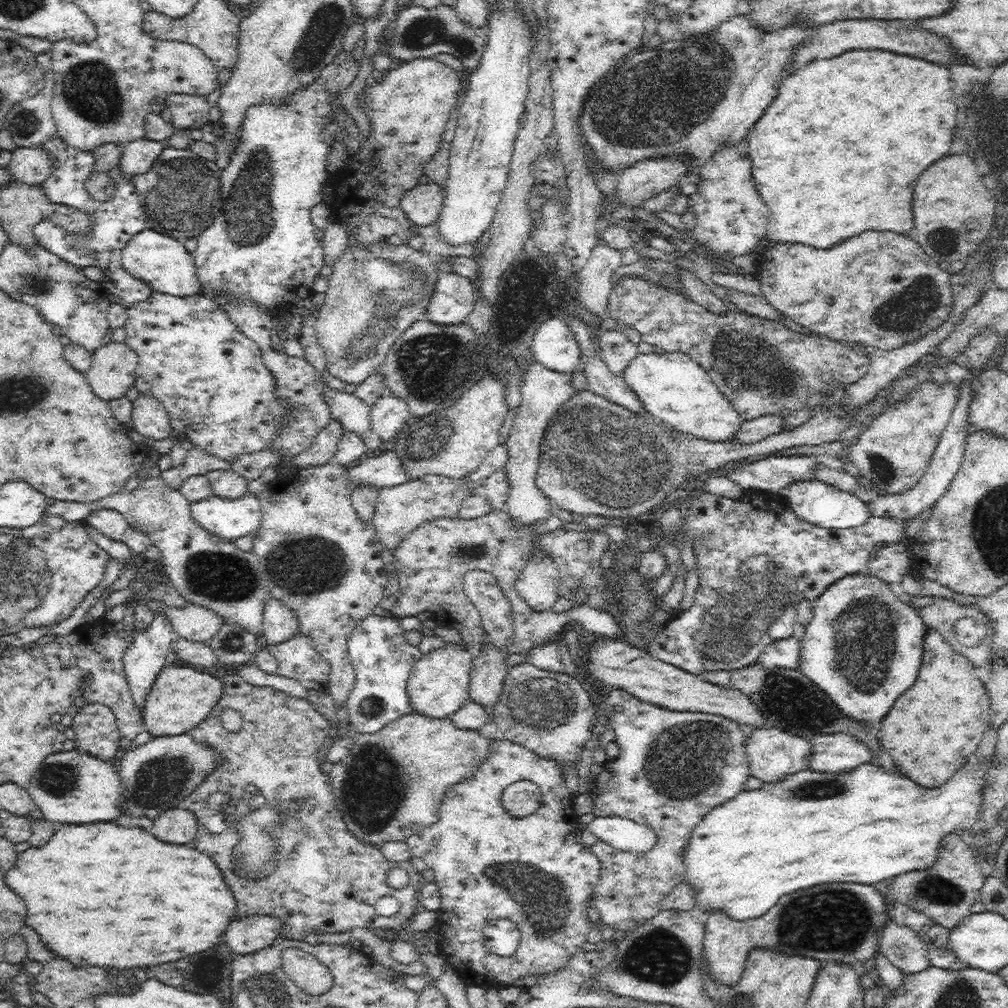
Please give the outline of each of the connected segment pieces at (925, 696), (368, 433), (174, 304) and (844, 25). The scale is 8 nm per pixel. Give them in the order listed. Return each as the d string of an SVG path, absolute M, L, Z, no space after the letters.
M928 626L922 644L918 678L882 718L878 738L904 774L932 788L944 784L978 750L988 724L990 696L978 676L981 671L954 650L940 631Z
M334 389L325 396L327 396L326 402L330 405L333 418L341 418L345 430L362 440L366 452L377 453L383 439L372 428L371 406L364 404L364 401L354 394L338 393Z
M151 291L149 297L144 302L128 309L125 327L127 335L124 341L139 356L138 367L135 372L136 387L139 392L152 393L152 395L157 396L164 403L173 432L185 436L193 441L193 443L205 448L210 454L219 456L222 459L232 458L232 456L242 454L242 452L261 451L268 444L268 440L272 440L274 430L278 426L278 416L280 416L280 407L278 407L278 401L274 399L273 395L274 378L272 373L262 363L258 345L252 342L243 332L240 332L240 329L228 320L225 313L220 311L220 308L217 308L212 299L203 297L199 293L187 297L179 297L166 294L165 292Z
M838 20L832 24L820 25L810 46L796 51L795 66L800 66L812 58L828 58L850 48L886 48L900 54L920 56L924 60L940 62L940 64L964 64L964 58L954 50L952 42L946 36L930 32L920 24L906 24L904 20Z

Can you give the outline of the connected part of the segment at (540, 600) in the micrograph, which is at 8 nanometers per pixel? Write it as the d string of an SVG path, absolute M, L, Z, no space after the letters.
M531 559L516 583L517 591L536 612L548 611L558 598L558 575L554 563L546 559Z

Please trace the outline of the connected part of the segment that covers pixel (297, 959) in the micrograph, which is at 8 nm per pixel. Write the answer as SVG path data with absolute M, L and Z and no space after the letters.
M300 948L284 949L281 965L288 978L308 994L324 994L332 986L333 976L328 965Z

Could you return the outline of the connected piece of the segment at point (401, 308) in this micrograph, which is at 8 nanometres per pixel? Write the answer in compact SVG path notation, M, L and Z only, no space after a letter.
M388 238L374 243L362 243L360 240L357 244L347 243L331 267L330 285L325 292L324 306L315 318L314 332L325 350L325 370L342 382L358 385L382 364L394 340L416 320L423 319L440 270L433 256L416 250L409 242L392 244Z

